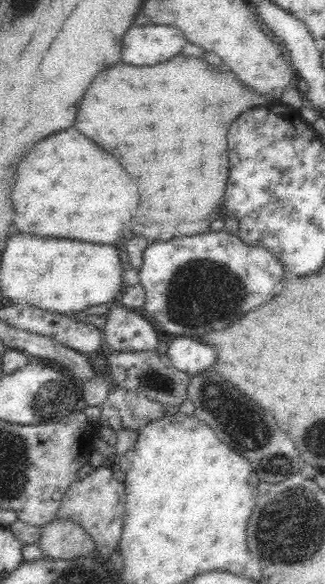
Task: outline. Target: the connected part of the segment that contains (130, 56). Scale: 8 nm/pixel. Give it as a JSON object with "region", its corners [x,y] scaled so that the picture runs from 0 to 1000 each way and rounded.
{"region":[[[455,38],[394,46],[372,72],[372,103],[388,110],[443,113],[505,106],[554,91],[569,67],[545,45]]]}

